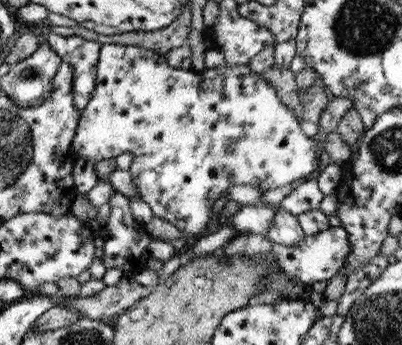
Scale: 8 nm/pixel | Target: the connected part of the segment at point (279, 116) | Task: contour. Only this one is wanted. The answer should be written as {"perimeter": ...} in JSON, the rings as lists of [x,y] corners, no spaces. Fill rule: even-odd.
{"perimeter":[[[102,43],[99,47],[95,72],[93,92],[89,97],[89,101],[87,101],[87,105],[81,109],[76,131],[72,138],[72,152],[79,158],[95,161],[115,158],[118,154],[129,152],[131,154],[131,164],[128,172],[131,174],[131,184],[135,186],[137,194],[149,205],[153,215],[159,216],[169,224],[173,224],[180,231],[199,234],[201,230],[205,230],[206,214],[211,202],[219,198],[219,194],[225,191],[227,187],[238,186],[239,184],[253,184],[253,186],[261,188],[263,192],[267,192],[267,190],[273,190],[273,188],[281,188],[281,186],[291,183],[292,180],[293,182],[307,180],[309,174],[315,170],[315,166],[319,163],[321,148],[315,145],[315,141],[311,137],[303,133],[296,114],[285,103],[279,101],[275,94],[275,89],[268,86],[258,74],[253,73],[248,64],[223,64],[196,72],[191,69],[173,68],[165,62],[163,54],[151,52],[151,50],[143,50],[138,46],[119,46],[117,44]]]}

